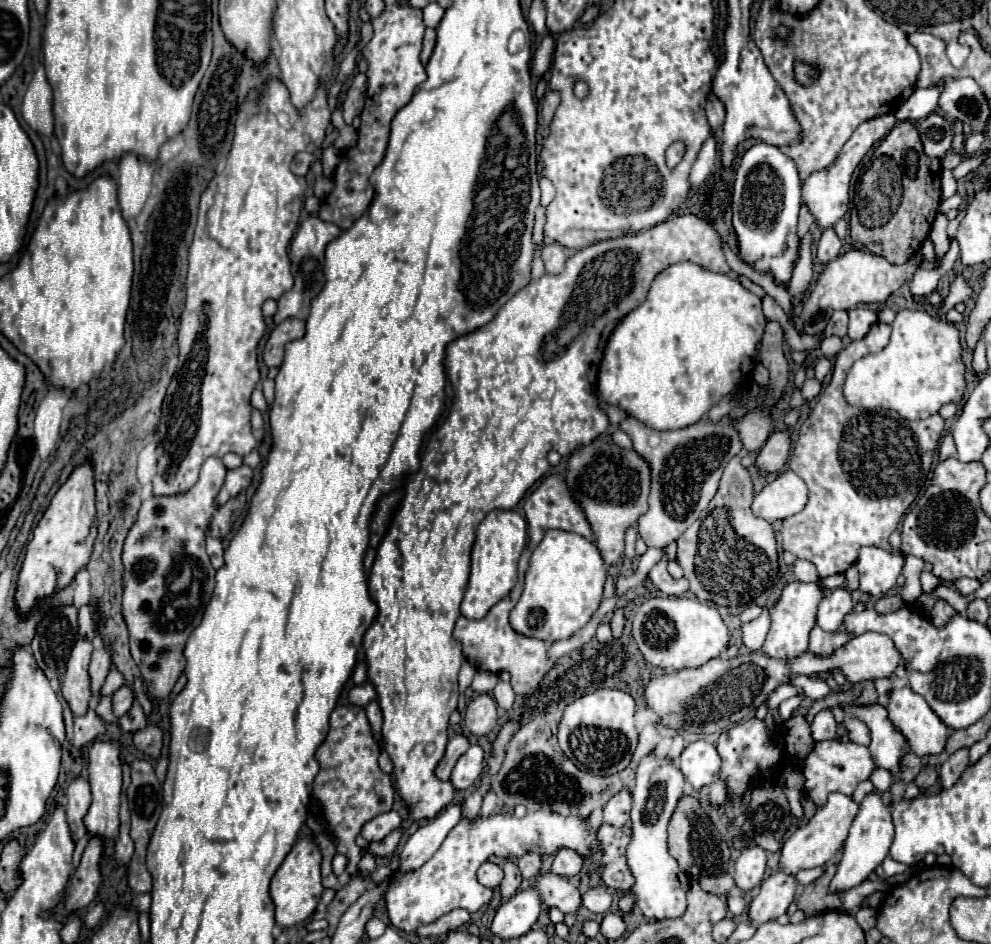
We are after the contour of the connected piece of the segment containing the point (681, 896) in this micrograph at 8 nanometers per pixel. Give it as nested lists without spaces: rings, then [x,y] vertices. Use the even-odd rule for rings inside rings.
[[[649,752],[639,762],[631,810],[633,840],[627,846],[627,864],[635,876],[635,886],[631,888],[631,892],[637,898],[637,908],[651,920],[677,918],[687,908],[685,894],[689,890],[689,878],[679,870],[677,862],[667,852],[667,826],[677,802],[683,796],[683,784],[685,776],[677,768],[675,760]]]

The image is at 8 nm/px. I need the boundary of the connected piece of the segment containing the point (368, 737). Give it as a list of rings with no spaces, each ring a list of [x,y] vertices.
[[[337,706],[331,712],[331,730],[327,740],[317,748],[317,762],[321,766],[313,782],[313,796],[323,806],[323,818],[337,836],[337,852],[349,858],[349,874],[357,874],[359,846],[355,838],[361,828],[377,814],[389,812],[393,806],[393,784],[391,776],[383,774],[377,766],[377,756],[381,752],[379,740],[373,736],[365,710],[359,706]]]

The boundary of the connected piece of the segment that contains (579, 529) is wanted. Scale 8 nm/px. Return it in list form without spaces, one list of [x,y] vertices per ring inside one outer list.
[[[549,476],[541,482],[541,486],[525,500],[525,518],[527,518],[527,524],[529,524],[529,544],[525,548],[525,556],[521,560],[521,570],[525,570],[525,558],[529,556],[533,544],[539,544],[543,540],[543,534],[547,528],[561,528],[565,532],[575,532],[575,534],[581,534],[585,538],[593,538],[593,532],[589,528],[589,522],[585,520],[581,508],[573,502],[573,498],[569,496],[567,488],[565,488],[565,482],[563,478],[559,476]]]

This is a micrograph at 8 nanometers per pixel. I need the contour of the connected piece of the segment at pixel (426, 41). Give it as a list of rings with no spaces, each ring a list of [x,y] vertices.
[[[427,28],[425,30],[425,38],[423,38],[423,52],[421,52],[421,62],[427,64],[431,54],[433,54],[433,48],[435,48],[435,40],[437,40],[437,34],[433,28]]]

